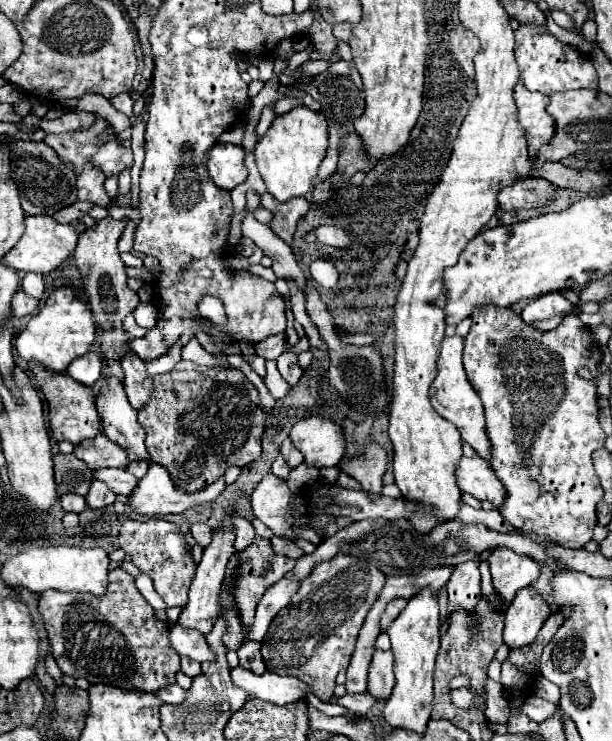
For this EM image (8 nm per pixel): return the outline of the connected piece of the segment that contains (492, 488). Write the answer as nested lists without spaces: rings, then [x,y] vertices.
[[[463,457],[457,469],[459,487],[479,501],[491,501],[497,509],[503,505],[507,493],[495,471],[481,457]]]

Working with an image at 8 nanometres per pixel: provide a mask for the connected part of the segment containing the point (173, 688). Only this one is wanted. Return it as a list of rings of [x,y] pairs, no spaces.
[[[173,683],[173,685],[167,685],[167,687],[163,687],[163,689],[159,689],[157,691],[157,695],[159,695],[159,699],[163,701],[163,703],[179,703],[179,701],[183,701],[183,697],[185,697],[185,689],[181,689],[177,683]]]

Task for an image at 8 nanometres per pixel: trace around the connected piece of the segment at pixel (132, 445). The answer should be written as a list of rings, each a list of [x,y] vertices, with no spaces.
[[[103,369],[103,377],[97,381],[97,385],[101,395],[95,399],[95,405],[103,419],[103,433],[115,445],[125,449],[129,461],[149,461],[145,431],[137,421],[137,411],[127,401],[123,383],[111,381],[111,377],[107,377],[107,369]]]

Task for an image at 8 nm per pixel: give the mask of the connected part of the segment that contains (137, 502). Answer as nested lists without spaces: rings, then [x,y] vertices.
[[[149,465],[149,471],[139,479],[137,487],[129,495],[129,505],[137,515],[167,515],[183,513],[189,507],[213,501],[225,489],[225,477],[219,477],[207,489],[199,493],[185,493],[173,487],[169,473],[159,465]]]

